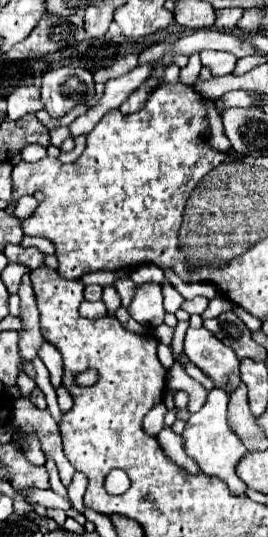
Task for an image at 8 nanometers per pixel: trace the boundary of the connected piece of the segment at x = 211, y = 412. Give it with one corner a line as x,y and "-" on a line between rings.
213,389
209,391
207,403
201,407
201,411
193,413
185,425
183,437
185,437
185,451
189,457
193,457
199,465
199,469
207,475
215,475
219,479
223,479
233,495
245,495
247,487
245,483
237,477
235,467
241,461
241,457
245,457
247,449
243,447
243,443
239,441
239,437
229,429
227,425
227,403
229,403
229,395
223,389

